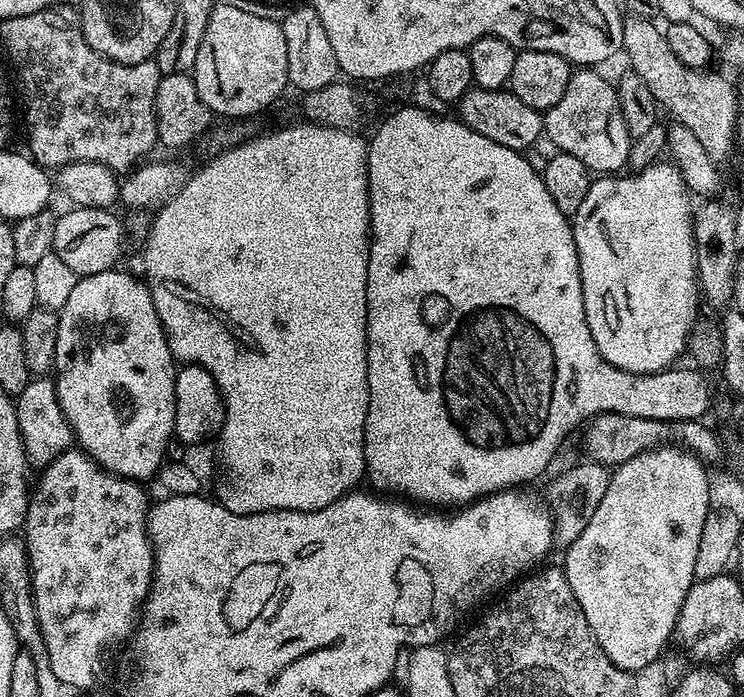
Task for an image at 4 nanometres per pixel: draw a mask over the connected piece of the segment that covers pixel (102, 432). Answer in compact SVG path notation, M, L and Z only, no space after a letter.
M109 270L99 272L93 276L85 276L77 279L74 290L70 293L70 298L63 308L59 309L59 322L57 334L57 348L54 365L54 379L56 381L56 393L58 402L62 406L62 414L72 427L72 434L75 443L83 451L87 452L97 464L101 464L108 472L116 476L127 476L129 478L144 478L140 476L155 477L159 473L161 464L165 463L165 452L168 441L173 439L174 433L174 382L176 381L177 361L172 355L168 339L164 333L162 322L156 313L156 307L152 301L152 293L148 290L147 283L135 280L132 276L127 276L121 270Z

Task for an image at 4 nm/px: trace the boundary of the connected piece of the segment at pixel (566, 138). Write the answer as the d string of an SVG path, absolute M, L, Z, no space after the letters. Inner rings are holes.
M596 70L573 71L566 94L554 107L543 113L543 135L556 150L573 155L596 174L616 174L625 167L628 148L633 142L620 113L613 81L599 76ZM621 167L621 168L620 168Z

